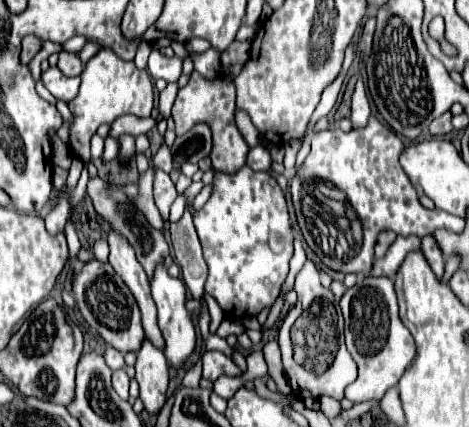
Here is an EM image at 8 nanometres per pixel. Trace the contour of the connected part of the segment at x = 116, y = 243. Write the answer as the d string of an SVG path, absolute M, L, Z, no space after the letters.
M114 231L108 233L108 245L110 245L110 265L122 277L126 287L132 291L140 307L140 313L142 313L142 327L144 327L148 341L156 345L158 349L164 349L164 337L156 325L156 305L150 297L148 275L138 263L134 249L118 233Z

